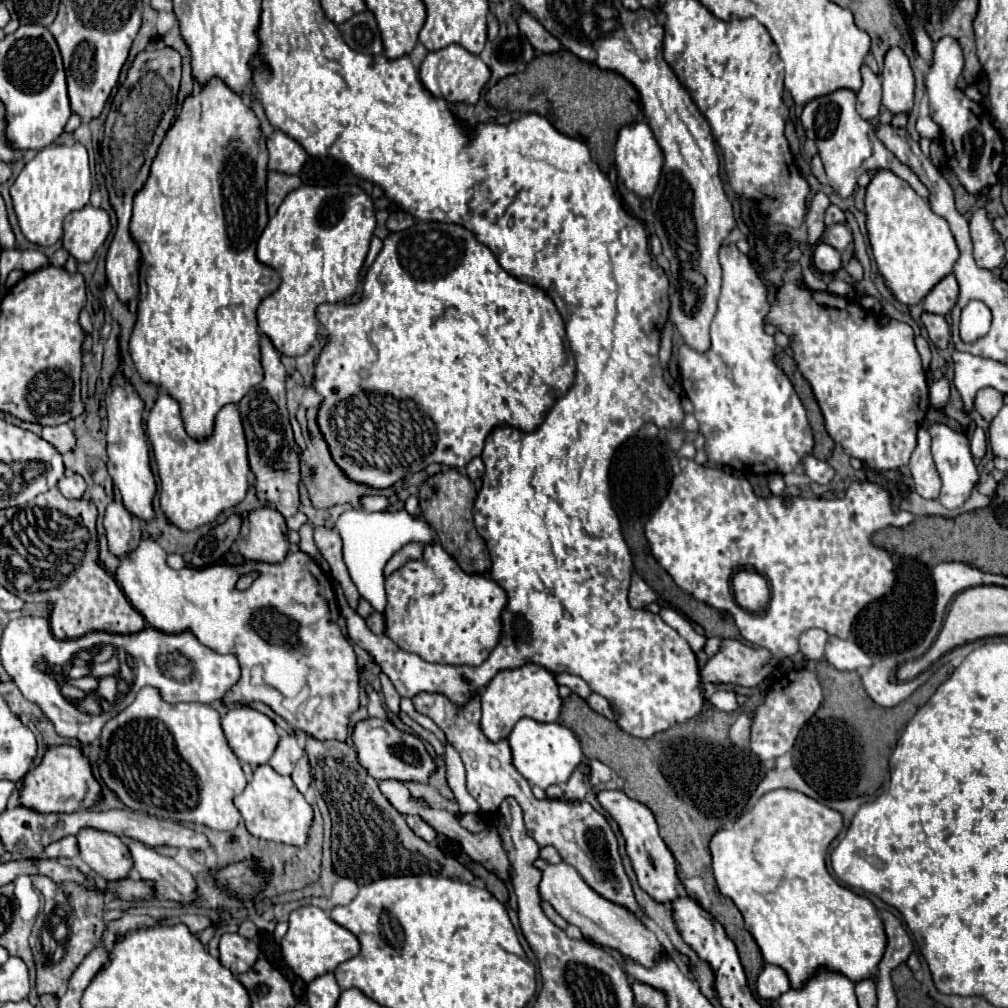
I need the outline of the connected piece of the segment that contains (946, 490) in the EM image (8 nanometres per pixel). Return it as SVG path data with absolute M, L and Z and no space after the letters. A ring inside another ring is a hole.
M932 425L930 429L932 435L932 457L936 463L936 469L942 477L942 489L940 489L940 503L948 509L956 509L960 505L964 505L964 501L970 497L974 485L978 483L978 471L970 453L970 443L968 437L964 433L954 433L950 429L946 429L944 425ZM950 431L950 433L944 433Z

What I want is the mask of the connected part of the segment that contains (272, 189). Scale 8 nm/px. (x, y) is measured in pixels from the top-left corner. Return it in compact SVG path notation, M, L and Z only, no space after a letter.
M270 171L268 173L268 191L266 191L266 201L268 201L268 213L270 217L276 215L280 203L284 201L284 197L294 191L296 187L300 187L302 181L298 175L284 175L278 171Z

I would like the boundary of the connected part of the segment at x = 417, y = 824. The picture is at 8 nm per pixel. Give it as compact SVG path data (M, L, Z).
M408 815L408 817L406 817L406 823L408 823L408 827L410 827L418 837L422 837L424 841L431 843L437 837L436 831L434 831L428 823L424 823L420 817L416 817L416 815Z

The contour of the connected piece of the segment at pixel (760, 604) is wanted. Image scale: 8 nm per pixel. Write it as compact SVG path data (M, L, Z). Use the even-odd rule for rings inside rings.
M748 569L734 573L732 589L734 589L734 597L742 609L746 609L750 613L760 613L768 607L770 589L768 589L766 579L760 573L748 571Z

